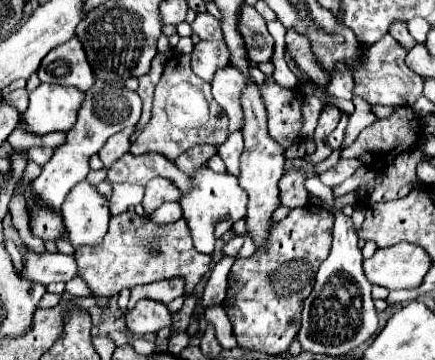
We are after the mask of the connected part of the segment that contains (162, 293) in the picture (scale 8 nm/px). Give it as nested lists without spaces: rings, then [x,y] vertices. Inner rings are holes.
[[[165,279],[163,283],[149,283],[143,287],[133,287],[127,311],[131,311],[139,299],[153,299],[167,305],[175,297],[181,297],[181,295],[183,295],[183,279],[171,279],[171,281]]]

